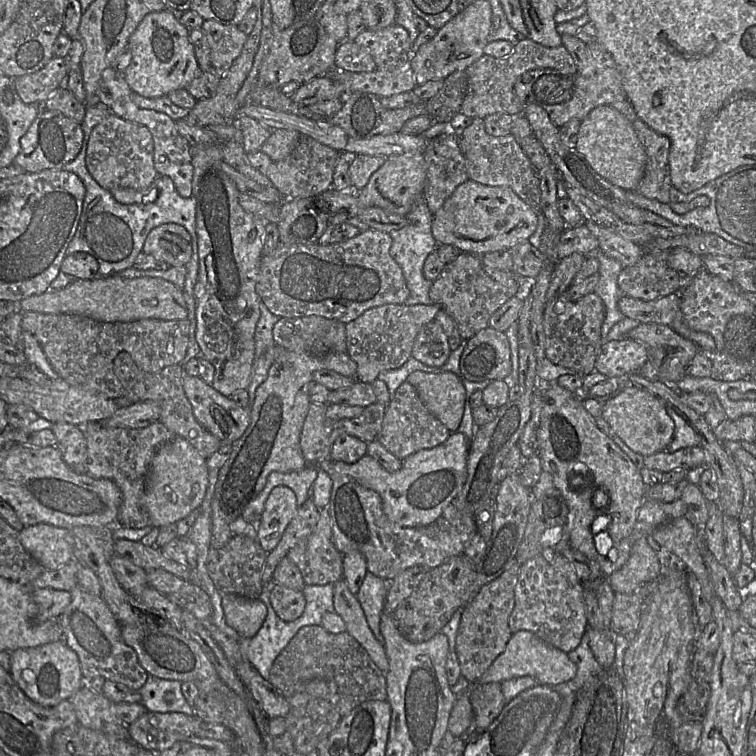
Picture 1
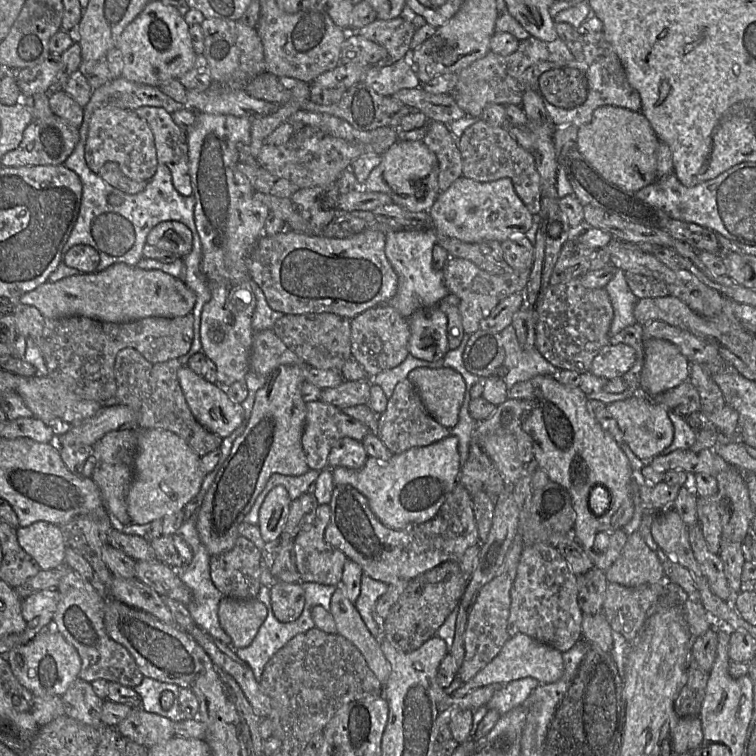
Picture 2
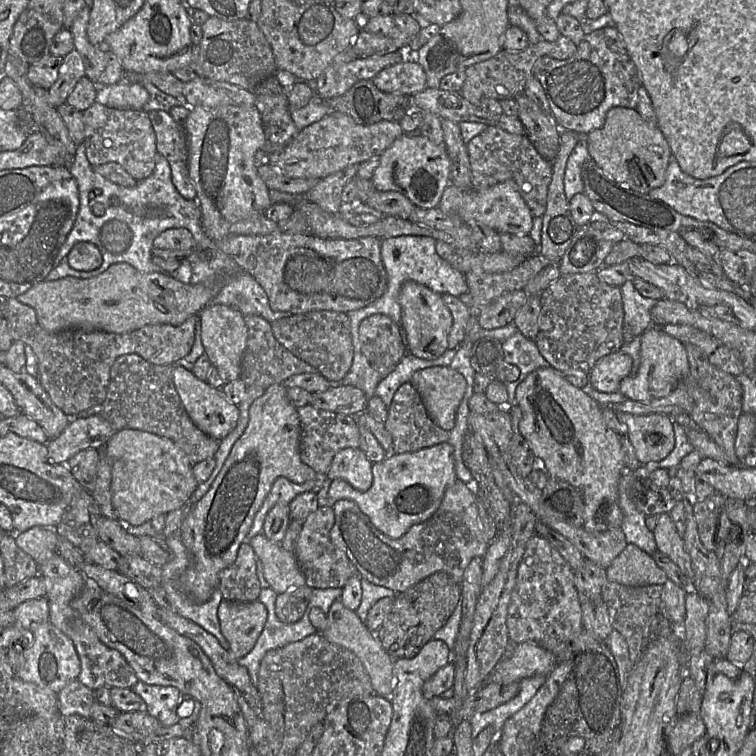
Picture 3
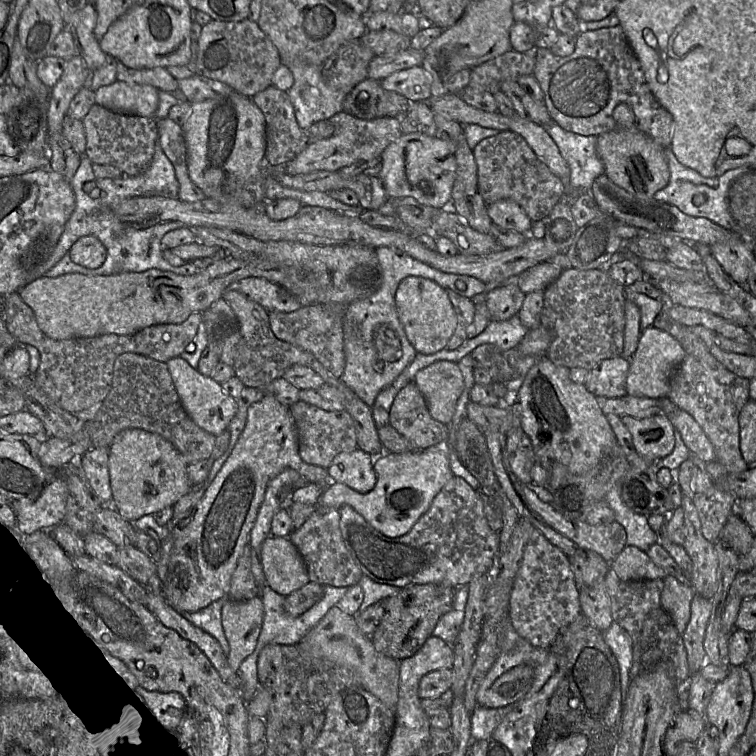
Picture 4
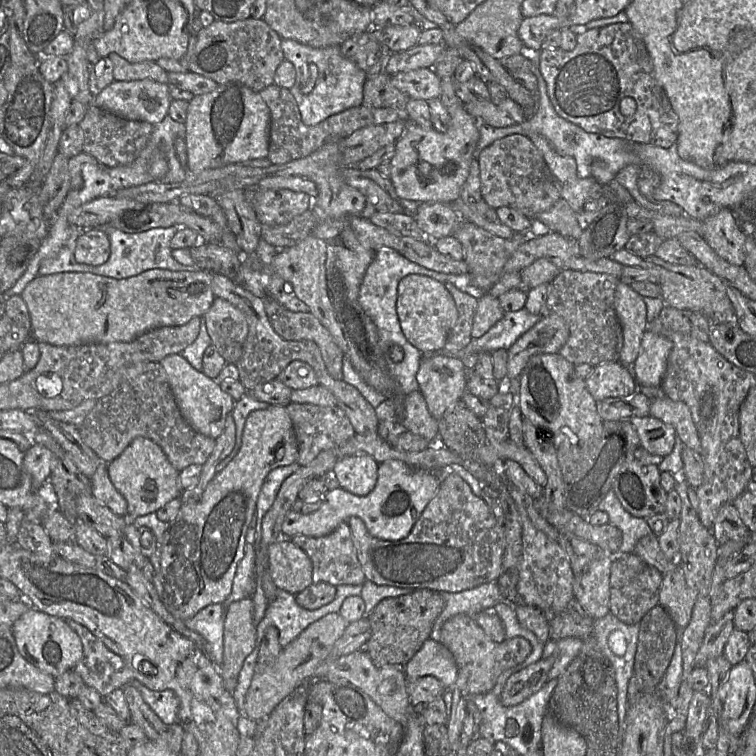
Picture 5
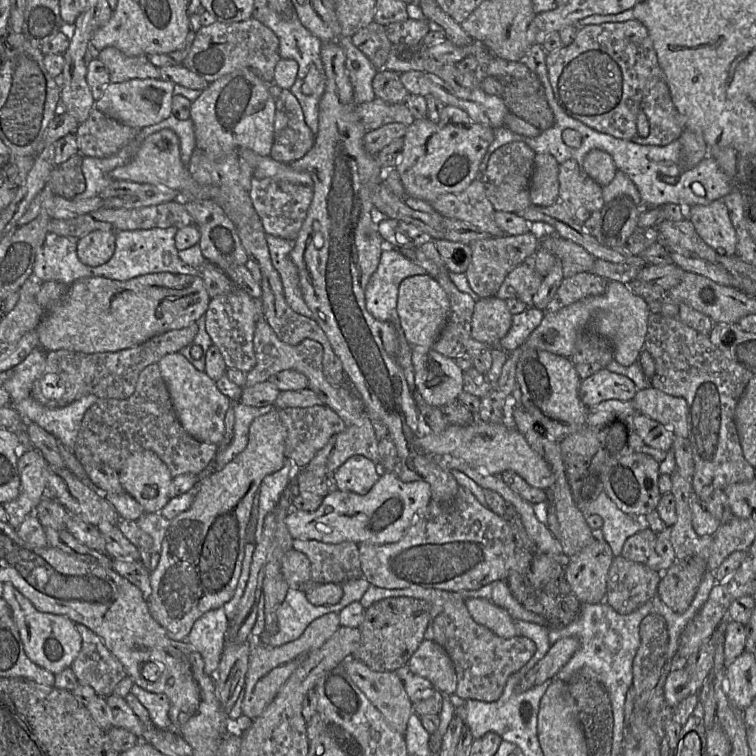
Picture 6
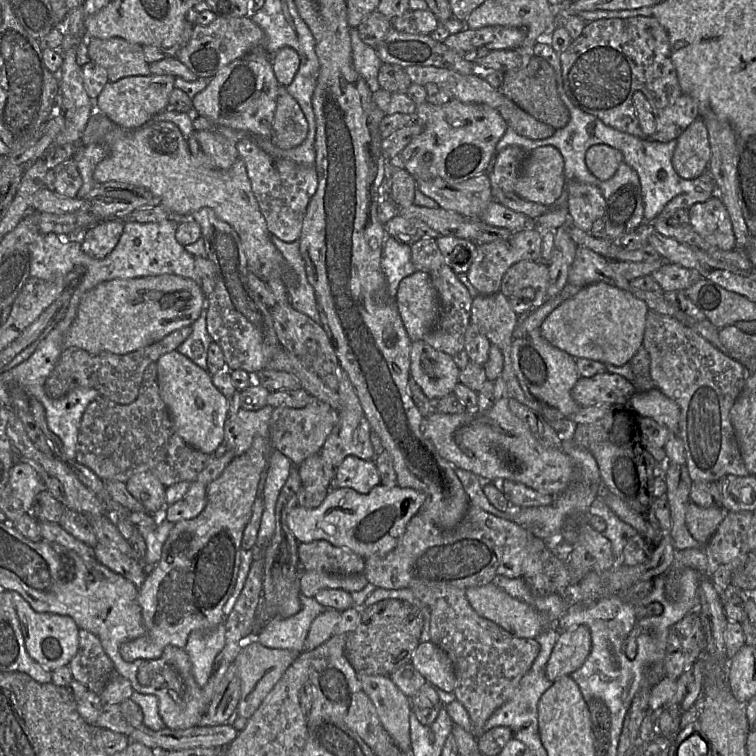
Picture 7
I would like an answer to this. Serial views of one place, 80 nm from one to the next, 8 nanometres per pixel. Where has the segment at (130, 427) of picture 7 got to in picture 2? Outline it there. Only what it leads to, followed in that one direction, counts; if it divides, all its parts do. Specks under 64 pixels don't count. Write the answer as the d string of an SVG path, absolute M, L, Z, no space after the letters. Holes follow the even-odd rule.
M125 348L120 350L115 358L114 377L116 393L114 397L102 402L102 407L122 404L131 408L137 417L139 428L163 429L181 437L187 445L200 457L218 449L222 438L201 426L192 415L177 379L177 370L181 367L178 359L171 359L163 363L152 364L147 361L137 350Z

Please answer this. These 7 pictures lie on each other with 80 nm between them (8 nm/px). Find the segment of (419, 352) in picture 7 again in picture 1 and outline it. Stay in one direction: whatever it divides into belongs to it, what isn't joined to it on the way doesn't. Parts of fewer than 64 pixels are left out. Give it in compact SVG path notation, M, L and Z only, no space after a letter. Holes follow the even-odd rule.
M412 372L406 379L417 391L427 410L452 433L457 431L463 417L465 388L452 372Z

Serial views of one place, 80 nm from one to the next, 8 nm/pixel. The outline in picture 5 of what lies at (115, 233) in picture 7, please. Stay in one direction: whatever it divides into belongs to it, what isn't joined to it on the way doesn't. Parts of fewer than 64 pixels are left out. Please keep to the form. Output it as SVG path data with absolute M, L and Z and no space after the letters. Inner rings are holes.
M89 228L75 240L75 260L81 264L98 266L104 264L110 256L110 240L101 228Z

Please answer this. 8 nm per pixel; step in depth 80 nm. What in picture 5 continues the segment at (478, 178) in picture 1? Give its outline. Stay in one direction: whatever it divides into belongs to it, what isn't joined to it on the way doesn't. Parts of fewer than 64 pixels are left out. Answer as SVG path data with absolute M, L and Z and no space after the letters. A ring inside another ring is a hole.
M511 134L494 141L480 152L478 164L482 197L494 209L506 206L536 219L561 198L558 181L527 136Z

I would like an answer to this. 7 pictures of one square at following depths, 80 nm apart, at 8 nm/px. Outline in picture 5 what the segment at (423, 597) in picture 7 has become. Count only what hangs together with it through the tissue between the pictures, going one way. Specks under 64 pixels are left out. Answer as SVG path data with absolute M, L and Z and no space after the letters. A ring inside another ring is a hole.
M462 613L443 624L439 642L453 654L460 671L455 684L469 696L490 692L505 670L522 663L532 651L531 643L519 636L494 642L471 616Z

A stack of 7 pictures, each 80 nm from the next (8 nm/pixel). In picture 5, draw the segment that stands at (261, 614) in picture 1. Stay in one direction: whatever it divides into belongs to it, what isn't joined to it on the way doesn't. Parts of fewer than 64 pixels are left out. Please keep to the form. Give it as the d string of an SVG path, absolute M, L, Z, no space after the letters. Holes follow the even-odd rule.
M252 597L231 602L225 612L223 660L218 667L224 687L235 690L244 660L255 647L256 625Z

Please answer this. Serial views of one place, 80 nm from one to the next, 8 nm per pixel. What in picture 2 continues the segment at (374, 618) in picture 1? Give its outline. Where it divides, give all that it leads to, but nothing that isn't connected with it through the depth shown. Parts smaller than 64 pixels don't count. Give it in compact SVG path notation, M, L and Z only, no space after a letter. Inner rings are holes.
M363 574L361 579L361 591L355 606L360 613L364 623L377 639L381 639L382 624L374 617L374 610L379 598L387 592L388 584L375 580Z

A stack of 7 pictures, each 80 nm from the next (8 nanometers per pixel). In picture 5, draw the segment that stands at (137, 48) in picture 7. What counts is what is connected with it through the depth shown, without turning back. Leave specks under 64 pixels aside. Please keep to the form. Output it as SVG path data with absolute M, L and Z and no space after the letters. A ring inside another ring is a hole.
M110 53L107 57L113 64L113 78L116 81L151 79L168 84L168 72L154 61L131 63L117 53Z

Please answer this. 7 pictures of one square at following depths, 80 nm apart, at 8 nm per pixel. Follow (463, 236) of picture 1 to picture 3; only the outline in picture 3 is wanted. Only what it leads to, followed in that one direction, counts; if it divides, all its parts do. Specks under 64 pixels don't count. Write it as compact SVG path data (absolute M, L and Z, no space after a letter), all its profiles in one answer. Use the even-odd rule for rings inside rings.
M506 180L490 188L462 191L450 183L444 190L438 208L445 214L459 217L463 222L482 223L499 234L529 234L532 229L533 216L529 207L518 192L514 180Z

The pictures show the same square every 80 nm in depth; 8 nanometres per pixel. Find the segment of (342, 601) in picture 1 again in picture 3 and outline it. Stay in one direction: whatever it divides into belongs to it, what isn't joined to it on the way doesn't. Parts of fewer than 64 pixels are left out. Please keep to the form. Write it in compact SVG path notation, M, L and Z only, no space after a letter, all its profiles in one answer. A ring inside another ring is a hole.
M341 599L336 600L327 614L327 626L321 633L329 642L352 651L363 663L376 695L390 698L395 684L393 659L382 647L376 634L360 620L357 613L345 607Z

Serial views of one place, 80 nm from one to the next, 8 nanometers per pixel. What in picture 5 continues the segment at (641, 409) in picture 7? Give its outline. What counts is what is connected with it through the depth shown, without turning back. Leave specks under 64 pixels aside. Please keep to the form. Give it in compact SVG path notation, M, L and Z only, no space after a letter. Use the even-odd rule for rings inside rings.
M660 393L650 401L650 416L673 427L685 446L700 453L700 438L686 403L674 401Z

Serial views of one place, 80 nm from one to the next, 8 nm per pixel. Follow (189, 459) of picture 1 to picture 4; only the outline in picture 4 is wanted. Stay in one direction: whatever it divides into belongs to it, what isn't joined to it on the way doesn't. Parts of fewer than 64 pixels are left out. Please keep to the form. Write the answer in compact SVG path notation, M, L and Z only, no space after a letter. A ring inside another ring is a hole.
M142 429L122 430L108 452L113 507L129 522L173 507L192 487L187 476L188 464L173 444L158 434Z

